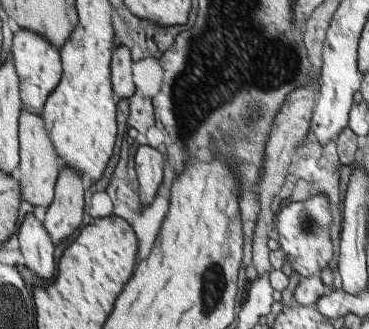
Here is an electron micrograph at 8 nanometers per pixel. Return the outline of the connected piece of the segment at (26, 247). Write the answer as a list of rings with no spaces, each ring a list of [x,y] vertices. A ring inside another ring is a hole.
[[[34,213],[26,216],[20,227],[19,240],[26,267],[43,278],[53,278],[57,272],[57,246],[46,222]]]

